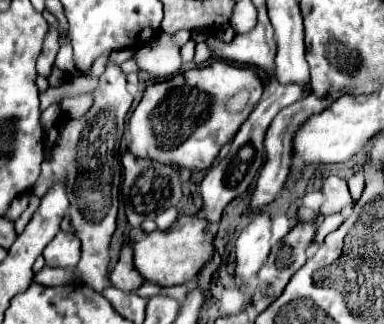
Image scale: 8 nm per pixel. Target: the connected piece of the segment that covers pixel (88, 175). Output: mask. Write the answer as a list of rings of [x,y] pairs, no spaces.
[[[106,64],[104,74],[98,78],[98,86],[92,92],[94,102],[90,110],[82,118],[68,118],[60,128],[56,144],[52,148],[50,160],[42,166],[42,174],[32,188],[36,196],[44,196],[48,188],[56,182],[66,182],[66,194],[70,200],[68,216],[74,228],[74,234],[80,238],[82,256],[78,262],[78,270],[86,286],[102,292],[108,282],[108,244],[116,230],[116,214],[118,214],[118,190],[122,180],[120,166],[120,140],[124,134],[126,114],[132,106],[132,94],[126,90],[126,76],[116,64]]]

